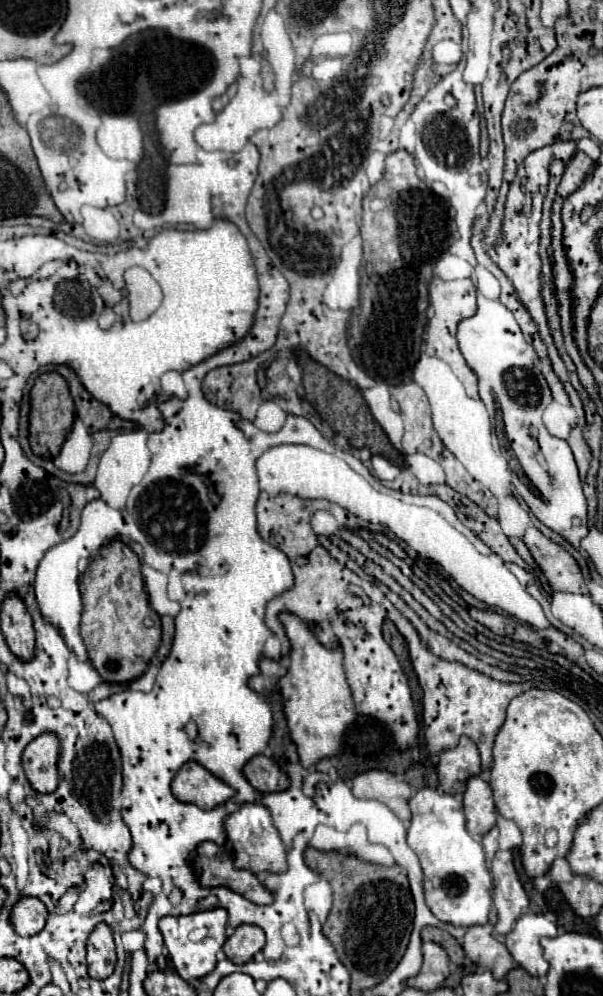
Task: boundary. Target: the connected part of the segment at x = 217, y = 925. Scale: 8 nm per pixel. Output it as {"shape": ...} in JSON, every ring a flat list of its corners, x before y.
{"shape":[[211,909,199,911,185,917,163,917,159,921,159,931,163,935,165,947,169,951,169,959,175,971,185,979,201,979,209,975,217,965,217,953,225,943,225,927,227,927,227,911,225,909]]}

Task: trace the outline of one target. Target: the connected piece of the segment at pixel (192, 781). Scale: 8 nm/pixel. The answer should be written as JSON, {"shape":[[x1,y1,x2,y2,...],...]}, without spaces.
{"shape":[[189,761,179,769,171,783,171,791,181,803,193,803,201,809,223,805,235,795,229,785,225,785,195,761]]}

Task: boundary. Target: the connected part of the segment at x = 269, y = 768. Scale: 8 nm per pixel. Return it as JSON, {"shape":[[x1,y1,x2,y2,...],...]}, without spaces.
{"shape":[[265,755,253,757,243,767,245,779,251,783,251,787,259,793,271,793,271,791,283,791,289,787,289,779,281,773,277,763]]}

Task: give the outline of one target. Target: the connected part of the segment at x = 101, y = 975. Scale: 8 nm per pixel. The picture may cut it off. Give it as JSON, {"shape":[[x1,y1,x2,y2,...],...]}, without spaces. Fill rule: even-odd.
{"shape":[[99,923,87,941,87,969,91,979,107,979,115,967,115,943,107,923]]}

